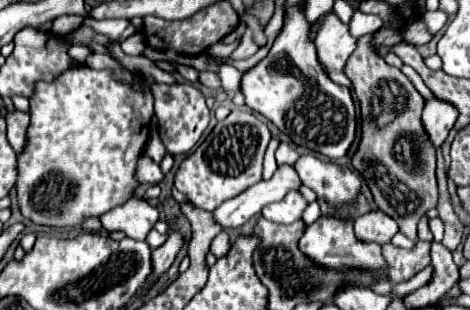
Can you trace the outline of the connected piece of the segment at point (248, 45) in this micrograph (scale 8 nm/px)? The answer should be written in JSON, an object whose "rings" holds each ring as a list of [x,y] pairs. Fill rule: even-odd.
{"rings":[[[246,26],[241,43],[229,56],[229,58],[233,60],[246,59],[254,55],[259,50],[259,48],[260,47],[252,39],[251,29]]]}

